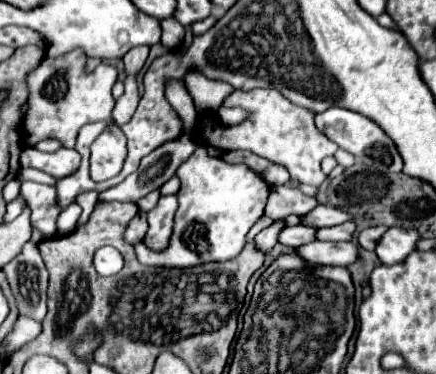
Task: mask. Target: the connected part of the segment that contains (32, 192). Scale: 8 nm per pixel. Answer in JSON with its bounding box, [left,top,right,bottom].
[23,182,63,238]

